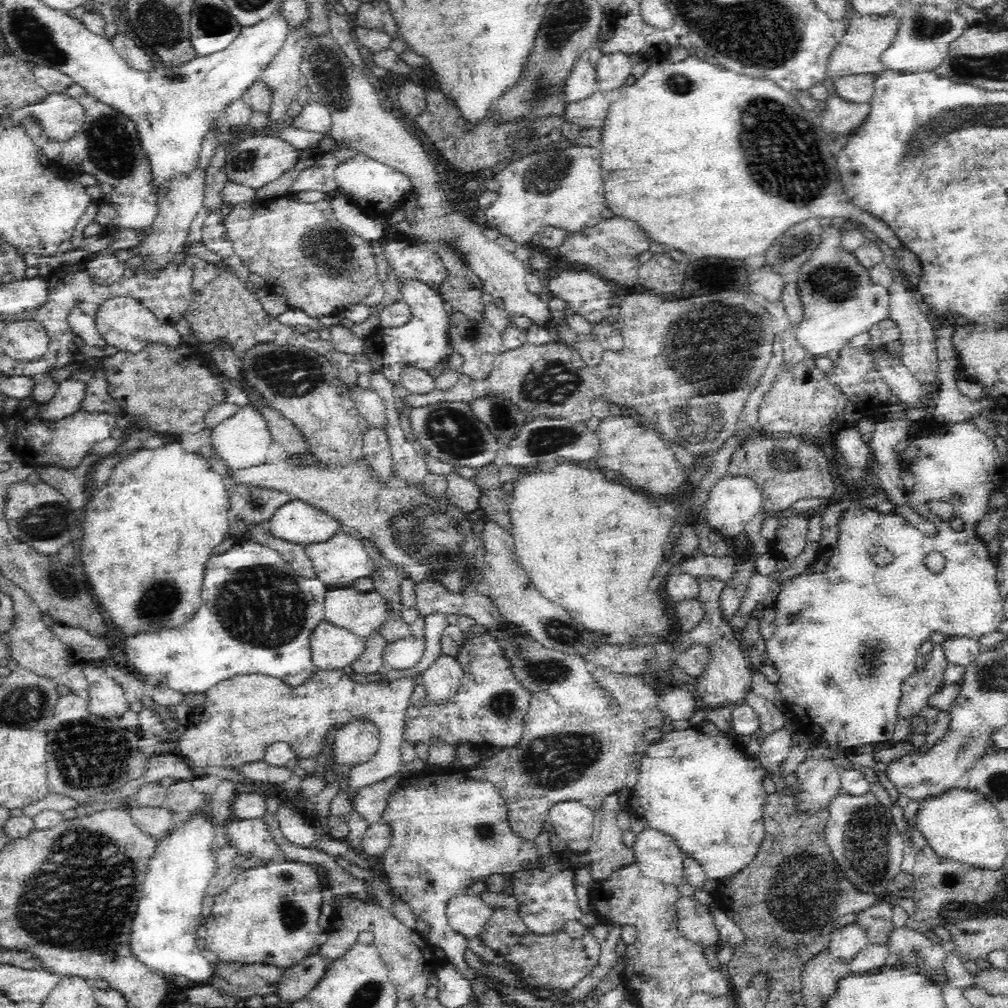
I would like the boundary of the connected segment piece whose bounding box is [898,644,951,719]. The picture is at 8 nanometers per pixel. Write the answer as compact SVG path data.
M935 644L926 666L916 670L903 685L902 703L898 708L899 716L910 719L929 705L935 696L938 682L942 680L950 663L942 644Z

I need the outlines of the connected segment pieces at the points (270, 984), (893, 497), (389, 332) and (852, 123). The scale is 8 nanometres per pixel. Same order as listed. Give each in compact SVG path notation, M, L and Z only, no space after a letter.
M217 961L216 974L208 984L218 986L226 993L248 998L253 994L270 995L278 990L285 968L274 965L242 965Z
M884 418L875 423L872 436L872 458L876 461L876 474L880 478L882 488L887 492L888 499L894 504L905 504L906 489L899 477L898 454L892 447L905 441L914 428L914 422L906 418L888 420Z
M406 274L400 278L402 300L411 308L411 317L406 324L396 328L381 327L377 332L366 337L365 356L369 359L374 372L383 373L392 384L400 385L400 369L407 364L424 367L430 370L440 370L446 366L446 360L451 355L447 342L447 314L445 300L439 291L428 285L422 278Z
M830 96L826 101L826 108L821 112L821 126L824 133L838 135L852 134L870 112L870 104L853 104L836 96Z

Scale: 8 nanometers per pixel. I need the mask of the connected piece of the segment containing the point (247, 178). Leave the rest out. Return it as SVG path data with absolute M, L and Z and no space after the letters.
M265 134L250 136L230 145L225 171L234 181L244 183L256 190L290 170L298 162L300 151L292 145L292 142L279 139L278 136L265 136Z

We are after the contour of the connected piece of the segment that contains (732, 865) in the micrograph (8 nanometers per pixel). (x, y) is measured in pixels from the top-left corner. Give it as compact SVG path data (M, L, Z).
M695 726L683 730L672 729L670 732L664 733L657 741L649 744L646 752L637 755L637 758L638 774L636 774L636 784L630 789L631 796L627 801L628 811L633 817L644 818L648 828L674 835L678 839L678 845L682 847L687 856L693 858L702 867L707 879L729 881L734 876L738 876L756 858L756 854L760 850L762 840L764 840L767 832L764 822L764 809L770 796L766 792L766 788L764 788L766 772L761 767L760 761L757 758L753 759L750 754L745 753L733 738L721 733L714 736L704 734Z

